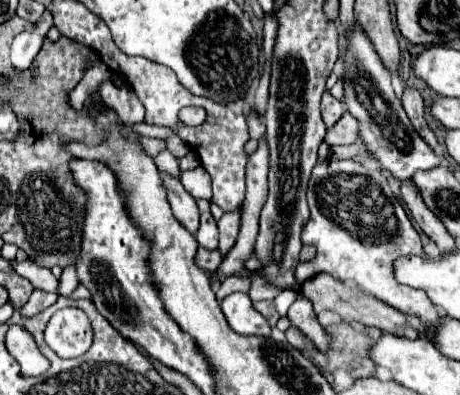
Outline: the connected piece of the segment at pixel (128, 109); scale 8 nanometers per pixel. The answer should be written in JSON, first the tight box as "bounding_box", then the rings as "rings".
{"bounding_box":[98,81,144,127],"rings":[[[106,81],[98,91],[104,103],[112,105],[112,109],[118,111],[120,119],[128,127],[144,121],[144,105],[140,105],[140,99],[136,97],[136,93],[132,93],[130,87],[116,87],[112,81]]]}

